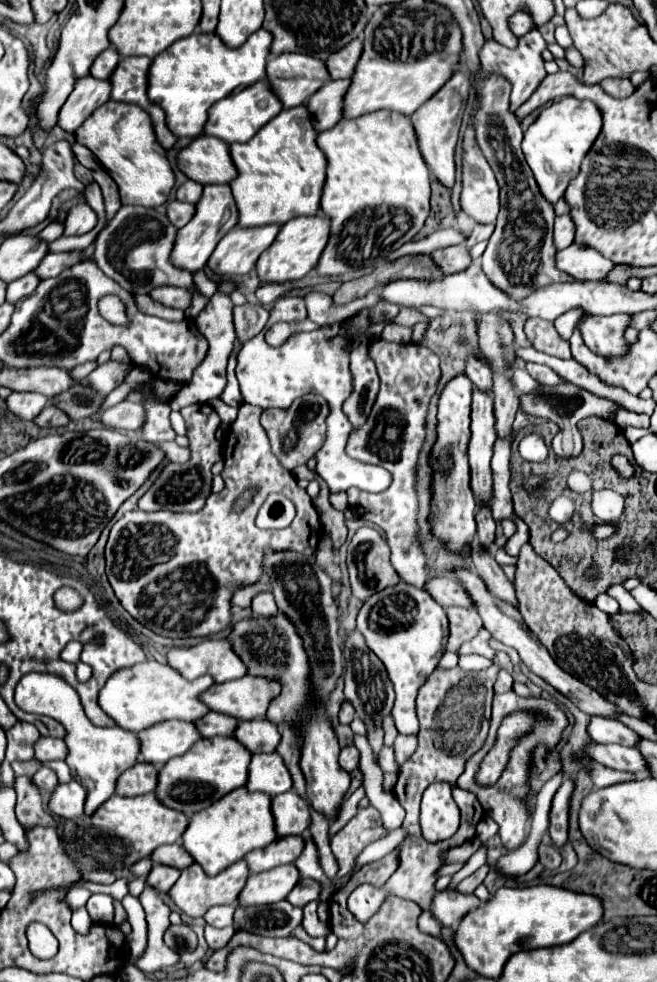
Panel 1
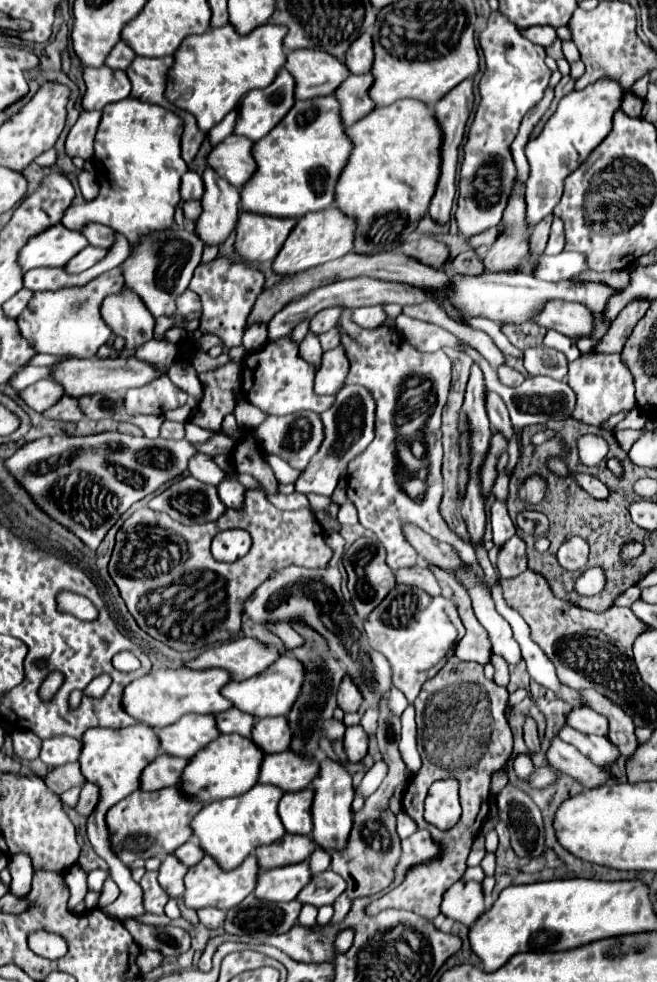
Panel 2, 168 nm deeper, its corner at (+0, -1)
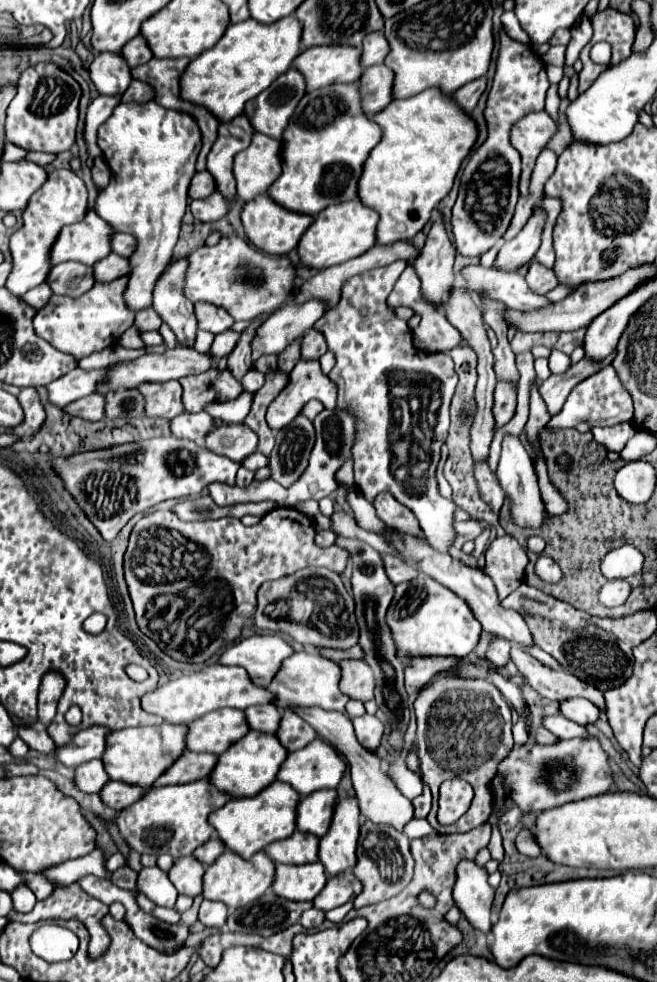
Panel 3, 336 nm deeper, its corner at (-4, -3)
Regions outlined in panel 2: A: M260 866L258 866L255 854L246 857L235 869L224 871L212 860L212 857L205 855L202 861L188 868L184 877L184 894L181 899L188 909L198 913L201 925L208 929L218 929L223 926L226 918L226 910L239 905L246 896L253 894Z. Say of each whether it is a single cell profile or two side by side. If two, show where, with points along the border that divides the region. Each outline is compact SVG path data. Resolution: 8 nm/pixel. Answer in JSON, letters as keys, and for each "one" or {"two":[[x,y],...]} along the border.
{"A":{"two":[[196,911],[199,908],[208,906],[225,911]]}}

